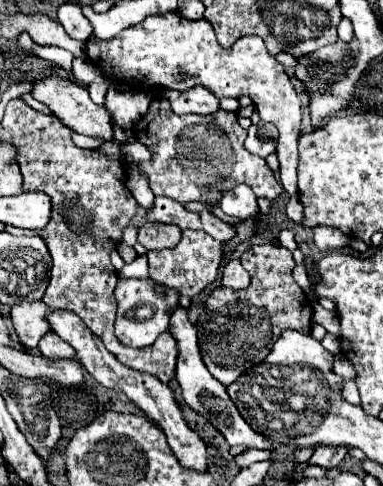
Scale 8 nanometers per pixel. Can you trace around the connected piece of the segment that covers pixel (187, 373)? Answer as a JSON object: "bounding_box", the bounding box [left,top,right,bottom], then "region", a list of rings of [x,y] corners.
{"bounding_box":[169,305,271,449],"region":[[[175,305],[169,313],[169,329],[171,329],[171,335],[175,335],[175,341],[179,343],[179,371],[175,371],[175,377],[181,385],[181,393],[183,393],[183,399],[185,403],[195,409],[197,413],[201,413],[203,417],[207,417],[225,437],[225,441],[233,447],[233,445],[247,445],[247,447],[253,447],[253,449],[271,449],[269,441],[255,433],[247,423],[245,419],[239,415],[237,407],[233,405],[233,401],[229,399],[225,387],[207,371],[203,359],[201,359],[201,353],[199,353],[199,345],[197,345],[197,329],[195,325],[189,321],[189,307],[183,307],[183,305]]]}

